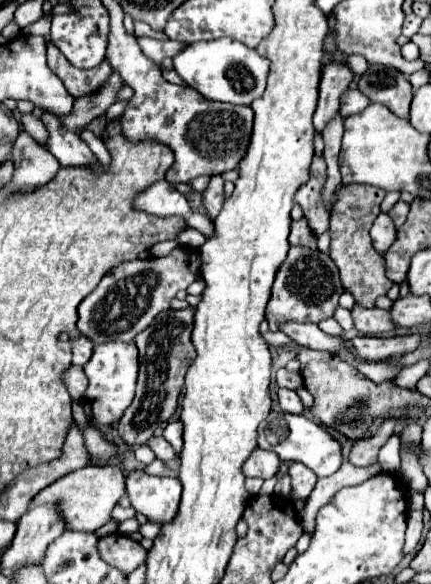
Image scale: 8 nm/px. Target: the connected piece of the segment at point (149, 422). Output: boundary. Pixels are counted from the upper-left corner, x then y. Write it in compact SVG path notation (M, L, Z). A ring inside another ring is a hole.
M194 309L162 311L154 317L154 323L146 331L138 333L136 347L140 351L140 375L136 383L136 397L118 421L118 433L128 445L144 445L162 421L168 421L176 411L180 391L184 387L184 373L194 359L194 347L190 343Z

